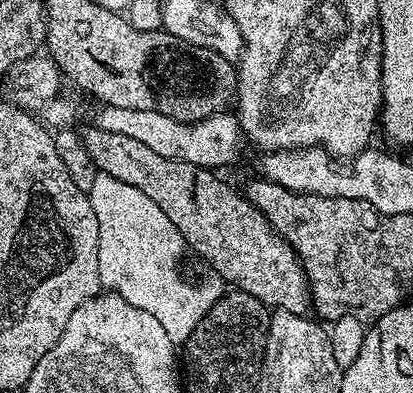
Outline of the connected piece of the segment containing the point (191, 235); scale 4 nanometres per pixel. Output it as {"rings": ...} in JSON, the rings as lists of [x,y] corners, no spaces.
{"rings":[[[94,126],[91,130],[80,131],[83,144],[88,155],[96,164],[98,171],[121,180],[124,184],[135,188],[149,196],[167,214],[175,228],[182,234],[186,247],[194,250],[201,258],[209,261],[209,266],[230,287],[247,292],[255,296],[264,306],[290,310],[291,313],[304,315],[311,298],[311,283],[305,277],[305,270],[301,266],[301,259],[290,248],[285,239],[280,238],[268,220],[251,205],[249,199],[237,194],[221,178],[216,178],[212,169],[205,169],[189,163],[187,166],[177,166],[179,159],[169,159],[153,152],[140,140],[123,136],[123,132],[111,132]]]}

